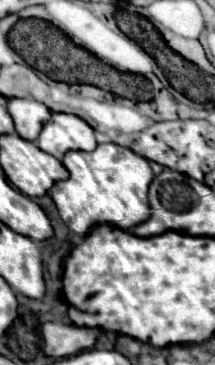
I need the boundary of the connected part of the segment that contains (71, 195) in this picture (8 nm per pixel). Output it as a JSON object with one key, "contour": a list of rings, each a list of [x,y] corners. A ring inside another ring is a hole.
{"contour":[[[99,144],[93,152],[67,152],[63,158],[63,166],[69,170],[69,178],[63,182],[55,182],[55,186],[49,190],[49,196],[53,198],[61,220],[75,234],[85,236],[89,228],[95,224],[111,224],[121,230],[131,230],[139,222],[145,222],[149,218],[147,188],[149,188],[149,182],[153,180],[153,172],[149,168],[149,162],[143,156],[117,144]]]}

